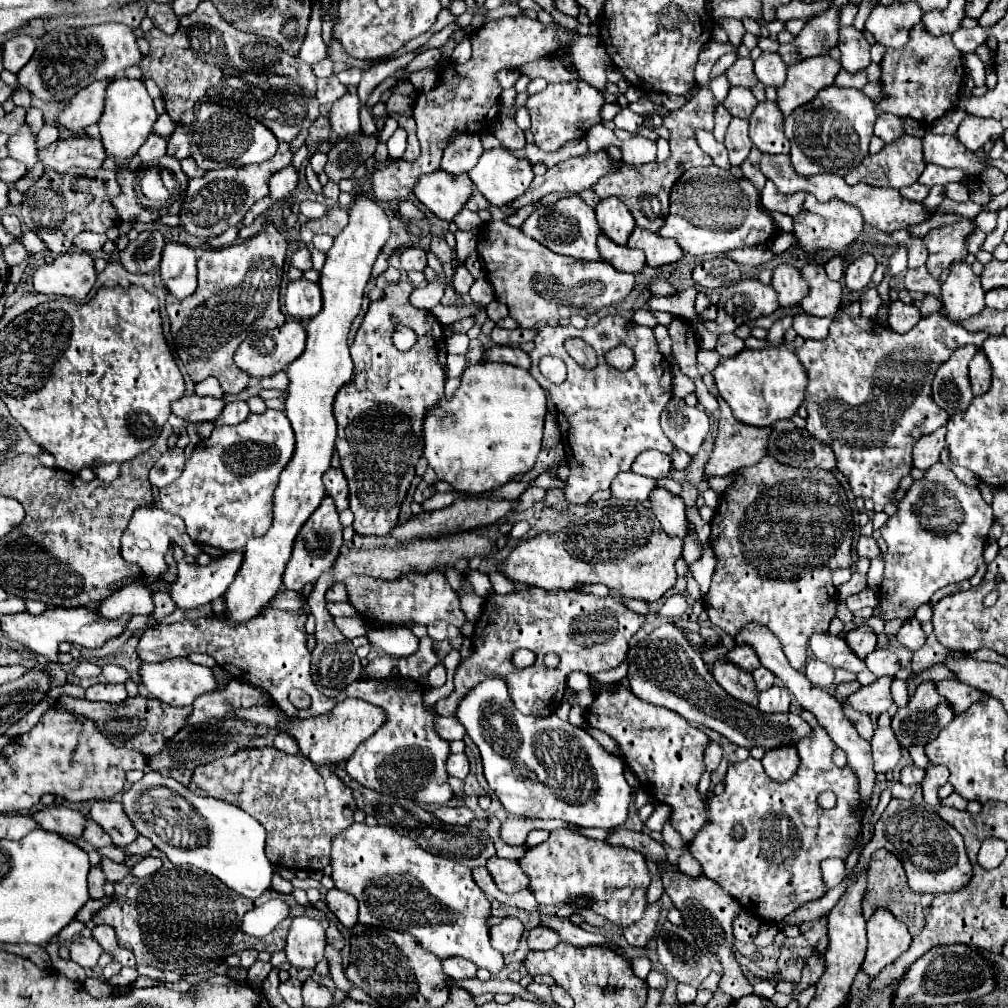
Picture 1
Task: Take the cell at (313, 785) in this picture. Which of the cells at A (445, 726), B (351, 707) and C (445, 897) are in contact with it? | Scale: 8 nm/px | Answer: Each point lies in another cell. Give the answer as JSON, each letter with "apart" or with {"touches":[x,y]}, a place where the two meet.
{"A":"apart","B":{"touches":[311,760]},"C":{"touches":[333,839]}}

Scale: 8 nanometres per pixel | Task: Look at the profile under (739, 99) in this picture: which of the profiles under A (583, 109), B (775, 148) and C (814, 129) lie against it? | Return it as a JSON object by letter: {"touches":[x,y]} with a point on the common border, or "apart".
{"A":"apart","B":{"touches":[752,110]},"C":"apart"}

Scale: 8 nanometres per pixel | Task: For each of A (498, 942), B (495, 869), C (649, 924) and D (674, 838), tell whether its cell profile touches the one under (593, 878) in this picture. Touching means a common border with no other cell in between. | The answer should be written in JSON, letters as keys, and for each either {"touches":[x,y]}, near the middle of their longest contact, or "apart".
{"A":"apart","B":{"touches":[524,873]},"C":{"touches":[636,920]},"D":"apart"}

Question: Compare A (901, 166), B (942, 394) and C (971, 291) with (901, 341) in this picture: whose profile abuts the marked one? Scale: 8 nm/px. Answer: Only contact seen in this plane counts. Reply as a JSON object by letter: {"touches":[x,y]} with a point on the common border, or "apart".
{"A":"apart","B":{"touches":[937,370]},"C":{"touches":[949,318]}}

